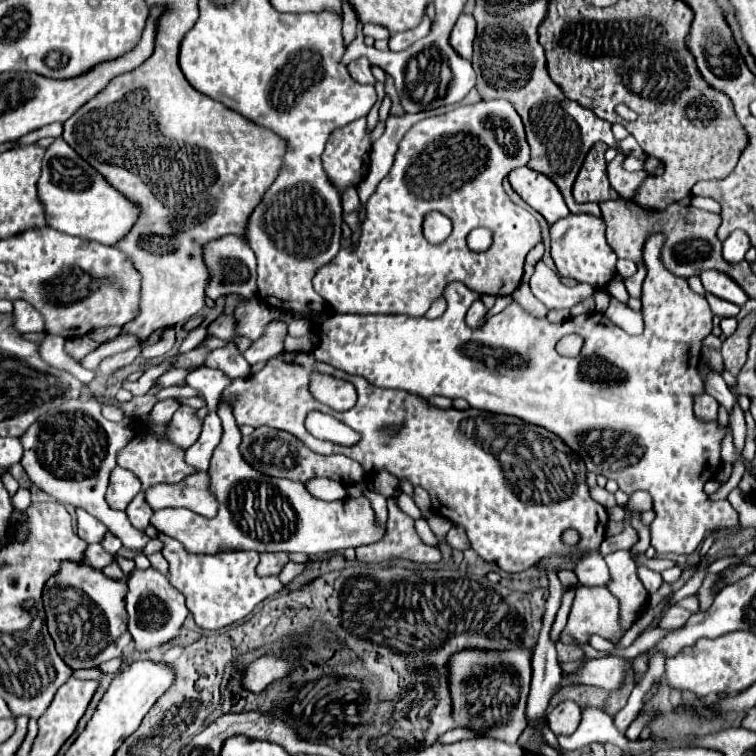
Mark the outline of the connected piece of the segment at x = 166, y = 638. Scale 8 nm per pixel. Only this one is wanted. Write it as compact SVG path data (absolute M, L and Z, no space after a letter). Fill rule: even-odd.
M156 568L148 570L134 570L132 576L126 580L128 584L128 594L126 594L126 610L128 610L128 630L134 636L134 652L144 654L154 646L162 646L172 642L174 638L180 636L182 624L188 616L188 608L184 604L184 596L180 590L176 590L170 582L168 576L158 572ZM156 602L162 602L164 610L158 612L154 606Z

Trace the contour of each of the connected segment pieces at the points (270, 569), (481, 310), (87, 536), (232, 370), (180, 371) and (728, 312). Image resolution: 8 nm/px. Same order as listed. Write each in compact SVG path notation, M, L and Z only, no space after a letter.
M260 554L260 562L256 566L256 574L258 576L278 576L280 570L284 568L284 564L288 562L286 554Z
M476 300L472 306L470 306L470 310L468 310L468 314L466 314L466 324L470 326L470 328L480 328L484 322L486 322L486 306L484 306L484 302L482 300Z
M76 510L76 514L78 514L78 536L84 540L84 542L102 542L102 538L106 536L106 532L108 532L108 528L100 522L100 520L96 520L96 518L92 518L88 512L84 512L84 510Z
M234 338L226 342L226 346L212 350L206 360L204 366L208 368L216 368L220 372L224 372L228 378L244 378L248 374L250 364L244 360L242 352L238 350Z
M190 366L188 368L177 368L173 367L162 376L160 376L155 382L154 385L159 385L163 388L170 387L175 384L183 382L190 370L193 370L196 367Z
M706 294L706 300L708 300L710 308L712 308L712 314L716 314L720 318L736 318L738 312L740 312L740 306L732 304L732 302L726 302L726 300L720 300L720 298L712 296L712 294Z

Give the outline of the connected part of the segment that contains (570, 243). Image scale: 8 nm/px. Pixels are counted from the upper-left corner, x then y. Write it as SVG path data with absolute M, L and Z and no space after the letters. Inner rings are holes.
M570 214L550 226L550 254L560 276L574 278L576 282L586 282L594 290L604 290L616 276L616 254L606 244L602 218L590 214Z

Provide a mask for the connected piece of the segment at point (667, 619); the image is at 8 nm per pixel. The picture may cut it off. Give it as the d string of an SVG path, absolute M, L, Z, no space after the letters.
M672 606L666 616L660 620L660 628L678 628L684 626L684 622L690 618L690 612L680 608L680 606Z

